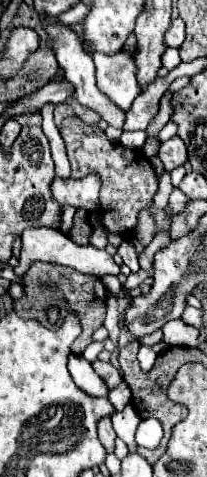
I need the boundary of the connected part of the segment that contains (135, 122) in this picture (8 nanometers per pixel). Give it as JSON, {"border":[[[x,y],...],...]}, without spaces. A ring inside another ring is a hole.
{"border":[[[181,67],[171,69],[167,77],[163,79],[155,79],[135,101],[133,107],[127,111],[125,115],[125,125],[123,131],[137,131],[137,129],[147,129],[147,125],[151,123],[151,119],[157,115],[157,107],[159,107],[159,99],[163,97],[163,93],[169,89],[169,85],[177,79],[183,77],[181,75]]]}

